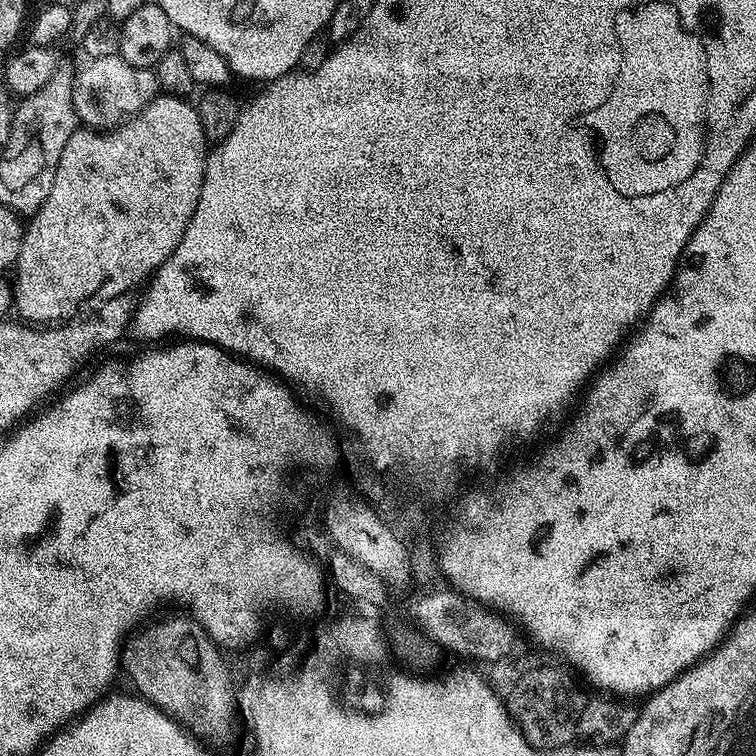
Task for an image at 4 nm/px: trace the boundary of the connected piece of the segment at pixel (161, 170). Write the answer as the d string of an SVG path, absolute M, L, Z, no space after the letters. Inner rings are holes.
M158 94L136 116L131 116L118 128L108 131L77 130L73 132L70 142L66 142L66 150L62 150L62 158L54 174L54 186L50 186L50 194L46 202L37 210L26 224L22 250L14 265L14 312L19 319L29 326L59 326L65 322L75 321L85 314L96 314L111 302L115 296L131 290L135 284L151 277L174 254L174 246L182 242L182 234L186 234L186 226L198 206L198 198L202 194L204 181L204 165L210 155L204 138L203 122L199 120L197 105L187 104L187 99L171 94Z

